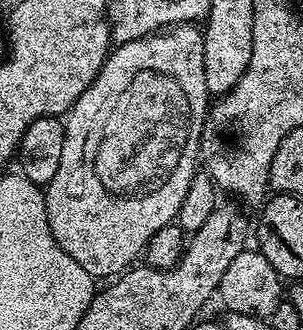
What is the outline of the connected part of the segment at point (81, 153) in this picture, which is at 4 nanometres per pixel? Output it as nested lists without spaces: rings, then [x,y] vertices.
[[[179,24],[169,30],[155,32],[153,36],[145,36],[127,44],[118,44],[106,57],[101,72],[90,83],[88,90],[80,94],[78,101],[71,106],[64,117],[66,137],[64,138],[64,154],[60,154],[60,170],[56,170],[56,178],[52,178],[52,182],[44,188],[48,226],[52,226],[52,234],[56,242],[60,242],[62,249],[72,254],[72,258],[76,258],[76,262],[80,262],[80,266],[84,266],[84,270],[88,270],[90,276],[114,278],[127,271],[137,261],[134,259],[137,256],[139,259],[145,253],[152,234],[156,234],[156,230],[164,230],[164,226],[178,220],[178,211],[184,202],[184,196],[188,194],[195,174],[200,171],[202,131],[206,125],[208,109],[212,104],[212,93],[208,90],[206,81],[203,37],[204,32],[201,27],[194,24]]]

